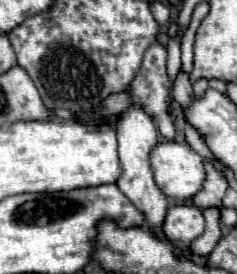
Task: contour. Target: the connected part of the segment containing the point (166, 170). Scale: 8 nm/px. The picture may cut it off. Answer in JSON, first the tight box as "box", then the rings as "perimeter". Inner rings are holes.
{"box":[149,142,205,202],"perimeter":[[[159,142],[149,154],[149,164],[159,190],[177,202],[189,200],[205,178],[201,156],[187,144]]]}

